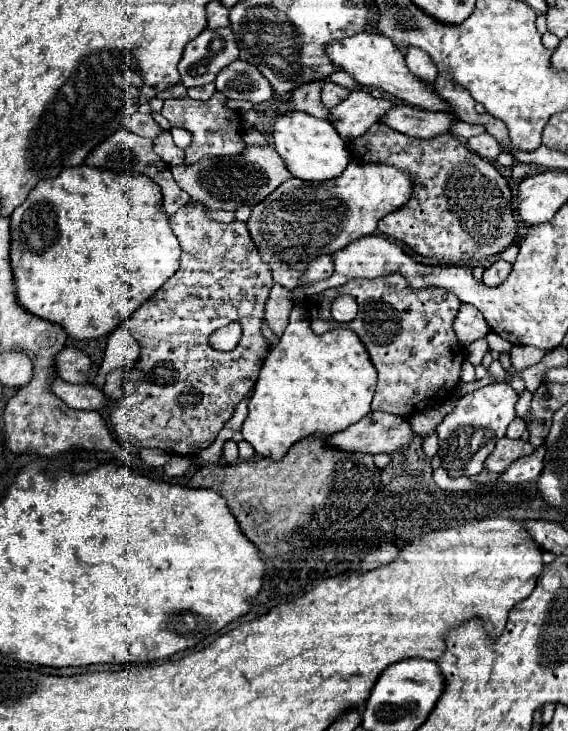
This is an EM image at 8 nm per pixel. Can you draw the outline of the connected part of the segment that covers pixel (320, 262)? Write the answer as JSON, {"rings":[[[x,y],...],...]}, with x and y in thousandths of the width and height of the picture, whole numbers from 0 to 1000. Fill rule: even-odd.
{"rings":[[[562,350],[555,356],[544,358],[544,364],[537,367],[533,378],[526,380],[526,391],[540,391],[540,389],[551,389],[551,386],[562,386],[562,383],[572,383],[579,380],[586,372],[586,361],[583,361],[583,350]]]}

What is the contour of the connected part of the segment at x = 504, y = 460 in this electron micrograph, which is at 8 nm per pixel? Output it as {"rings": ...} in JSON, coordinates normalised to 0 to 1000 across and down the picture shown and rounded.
{"rings":[[[882,599],[871,610],[871,616],[864,618],[864,624],[854,629],[854,640],[861,646],[871,646],[871,648],[886,648],[910,627],[917,624],[928,624],[935,621],[938,613],[935,607],[924,602],[924,599],[910,599],[910,602],[900,602],[900,599]]]}

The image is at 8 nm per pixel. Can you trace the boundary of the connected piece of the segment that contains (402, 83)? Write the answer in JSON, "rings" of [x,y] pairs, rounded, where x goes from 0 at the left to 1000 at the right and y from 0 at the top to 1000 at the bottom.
{"rings":[[[636,44],[632,49],[618,49],[611,55],[597,55],[597,57],[583,60],[583,66],[576,66],[576,74],[583,77],[583,82],[590,82],[593,93],[604,93],[604,96],[618,98],[636,118],[646,118],[646,120],[653,118],[653,120],[678,123],[688,131],[706,134],[717,142],[755,150],[755,153],[798,156],[798,150],[787,145],[787,140],[780,140],[780,134],[769,131],[766,120],[762,123],[752,120],[755,115],[748,115],[745,109],[738,109],[738,104],[720,98],[710,71],[674,47]]]}

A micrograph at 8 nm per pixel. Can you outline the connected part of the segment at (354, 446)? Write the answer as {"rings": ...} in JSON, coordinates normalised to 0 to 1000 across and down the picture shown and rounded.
{"rings":[[[650,564],[604,591],[576,599],[576,607],[579,613],[604,618],[692,621],[702,618],[724,599],[727,591],[717,572],[685,564]]]}

